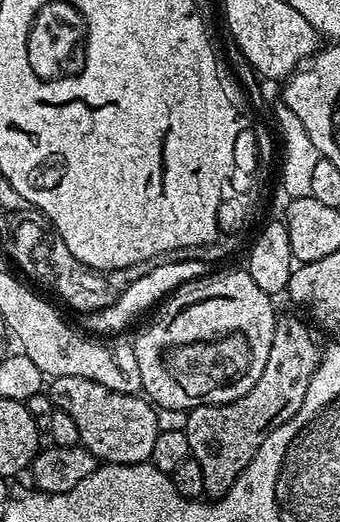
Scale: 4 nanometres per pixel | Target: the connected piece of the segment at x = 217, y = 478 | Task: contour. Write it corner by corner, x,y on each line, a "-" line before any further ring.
281,315
276,321
274,342
270,346
270,358
266,358
266,370
242,398
225,404
203,404
187,409
182,423
183,432
189,443
191,456
202,466
204,496
219,498
225,496
234,482
250,466
258,446
278,430
302,406
310,378
320,364
321,345
316,345
308,328
296,316

